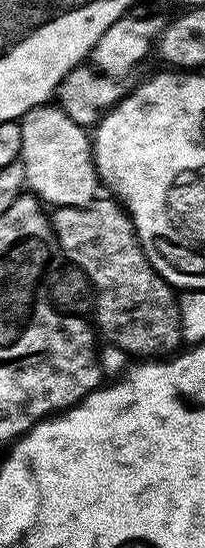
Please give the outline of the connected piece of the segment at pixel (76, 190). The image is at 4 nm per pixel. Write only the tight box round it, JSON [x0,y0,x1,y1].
[19,103,101,207]

